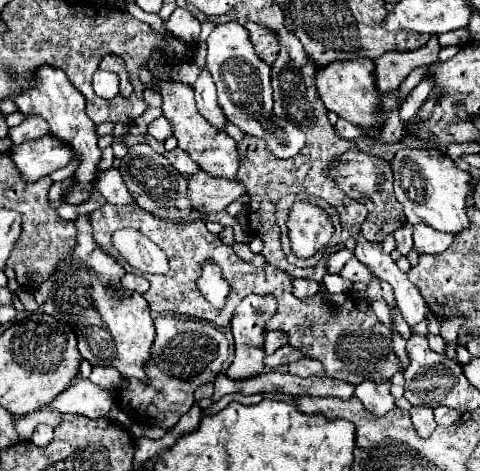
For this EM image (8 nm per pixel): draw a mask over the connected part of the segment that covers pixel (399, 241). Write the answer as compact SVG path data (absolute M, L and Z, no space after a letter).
M406 223L398 231L394 231L394 239L396 239L396 251L406 255L414 247L414 243L412 243L412 225Z

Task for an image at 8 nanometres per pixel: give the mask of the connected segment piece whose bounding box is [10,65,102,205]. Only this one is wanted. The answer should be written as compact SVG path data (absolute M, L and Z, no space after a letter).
M40 65L38 71L34 71L34 87L26 87L18 93L14 93L14 97L10 97L16 107L24 113L24 115L40 115L48 121L50 125L50 133L66 143L70 143L70 147L80 155L80 167L76 169L74 177L76 177L76 185L70 189L70 193L64 197L66 203L82 203L90 197L90 183L94 181L94 175L98 173L98 159L102 155L100 147L98 147L98 133L96 133L96 125L90 123L86 111L84 111L84 95L66 79L66 75L52 65Z

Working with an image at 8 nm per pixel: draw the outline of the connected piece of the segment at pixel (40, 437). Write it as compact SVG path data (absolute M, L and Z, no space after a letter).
M38 425L34 435L32 435L32 443L38 447L44 447L46 443L50 443L52 435L54 435L54 429L50 425Z

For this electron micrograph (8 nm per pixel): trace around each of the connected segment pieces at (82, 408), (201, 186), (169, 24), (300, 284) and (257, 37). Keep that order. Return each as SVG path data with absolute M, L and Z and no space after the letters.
M78 379L48 407L58 409L60 413L76 413L90 419L100 419L110 415L112 405L114 397L106 389L94 385L90 379Z
M208 173L190 177L190 201L200 213L224 211L228 203L246 195L246 187L238 179L222 179Z
M176 9L172 15L170 15L170 19L168 21L164 21L164 25L166 25L166 29L174 35L174 37L178 37L178 39L182 39L182 41L186 41L186 43L196 43L198 41L198 37L200 37L200 21L188 11L188 9Z
M292 279L292 285L294 285L294 295L298 297L298 299L304 299L304 297L310 297L310 295L314 295L314 293L318 293L320 291L320 283L316 283L316 281L312 281L312 279Z
M246 23L244 27L250 31L250 39L252 39L260 59L266 61L268 65L272 65L274 59L278 57L278 51L280 51L278 35L274 31L270 31L268 27L258 25L258 23Z

